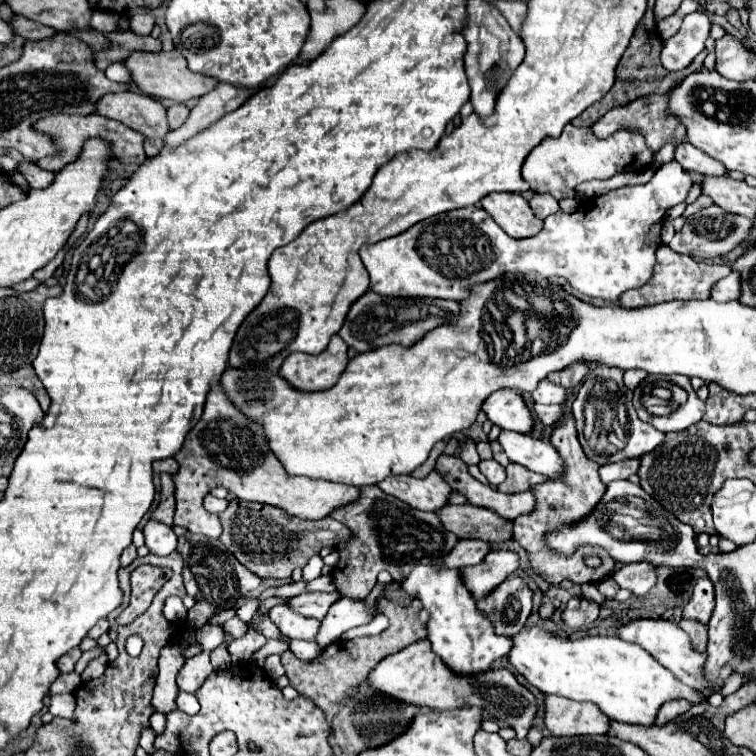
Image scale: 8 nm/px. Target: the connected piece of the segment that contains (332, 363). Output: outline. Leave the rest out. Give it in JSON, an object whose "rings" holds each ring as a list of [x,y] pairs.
{"rings":[[[338,334],[330,338],[330,344],[320,354],[292,352],[280,366],[282,378],[286,378],[298,390],[314,392],[326,390],[338,382],[338,376],[348,364],[348,346]]]}

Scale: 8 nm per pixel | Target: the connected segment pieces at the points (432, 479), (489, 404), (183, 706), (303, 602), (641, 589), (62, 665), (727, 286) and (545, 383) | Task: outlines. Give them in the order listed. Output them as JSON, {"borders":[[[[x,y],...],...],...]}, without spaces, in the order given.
{"borders":[[[[430,472],[426,478],[414,478],[414,476],[386,478],[378,482],[378,488],[414,506],[416,510],[426,510],[426,512],[442,508],[450,494],[450,486],[436,472]]],[[[502,388],[494,394],[490,394],[484,404],[482,412],[486,412],[488,420],[492,424],[504,428],[504,430],[514,430],[514,432],[530,432],[532,430],[532,416],[530,410],[526,408],[522,396],[516,390]]],[[[178,690],[176,706],[178,706],[178,710],[182,710],[182,712],[186,712],[186,714],[190,714],[190,716],[198,714],[198,710],[200,710],[196,696],[194,696],[194,694],[188,694],[188,692],[184,692],[184,690]]],[[[302,592],[288,600],[290,610],[296,614],[302,614],[306,618],[318,618],[322,620],[330,608],[332,602],[338,600],[338,592]]],[[[640,562],[634,566],[620,566],[618,570],[614,570],[612,578],[620,588],[628,588],[634,596],[642,596],[656,584],[656,570],[654,566]]],[[[80,648],[70,650],[70,654],[66,654],[66,656],[62,656],[62,658],[58,660],[58,668],[60,668],[62,672],[72,672],[72,670],[74,670],[74,664],[78,662],[80,656],[82,656],[82,650],[80,650]]],[[[730,272],[726,278],[718,280],[714,284],[712,290],[712,298],[718,302],[728,302],[728,300],[738,300],[740,298],[740,290],[742,290],[742,282],[740,282],[740,274],[738,272]]],[[[542,380],[538,388],[532,392],[532,400],[540,404],[562,404],[568,398],[568,392],[562,386],[552,384],[550,380]]]]}

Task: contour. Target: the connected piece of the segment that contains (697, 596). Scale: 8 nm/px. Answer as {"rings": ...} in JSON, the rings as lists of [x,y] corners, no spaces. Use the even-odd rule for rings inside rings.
{"rings":[[[702,578],[696,582],[694,594],[684,608],[682,618],[696,620],[696,622],[708,622],[712,608],[714,608],[714,588],[712,588],[710,578]]]}

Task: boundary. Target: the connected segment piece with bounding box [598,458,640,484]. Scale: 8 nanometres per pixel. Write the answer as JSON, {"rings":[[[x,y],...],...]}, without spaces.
{"rings":[[[632,458],[632,460],[622,460],[622,462],[618,462],[618,464],[600,466],[598,474],[600,474],[600,480],[602,480],[604,484],[610,484],[610,482],[614,482],[614,480],[620,480],[620,478],[628,478],[628,476],[636,474],[638,466],[640,466],[640,460]]]}

